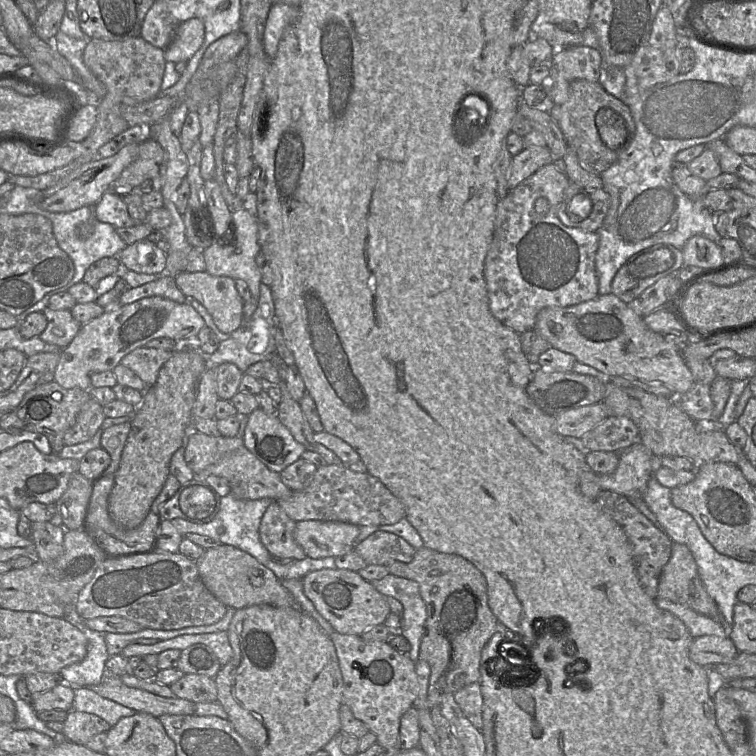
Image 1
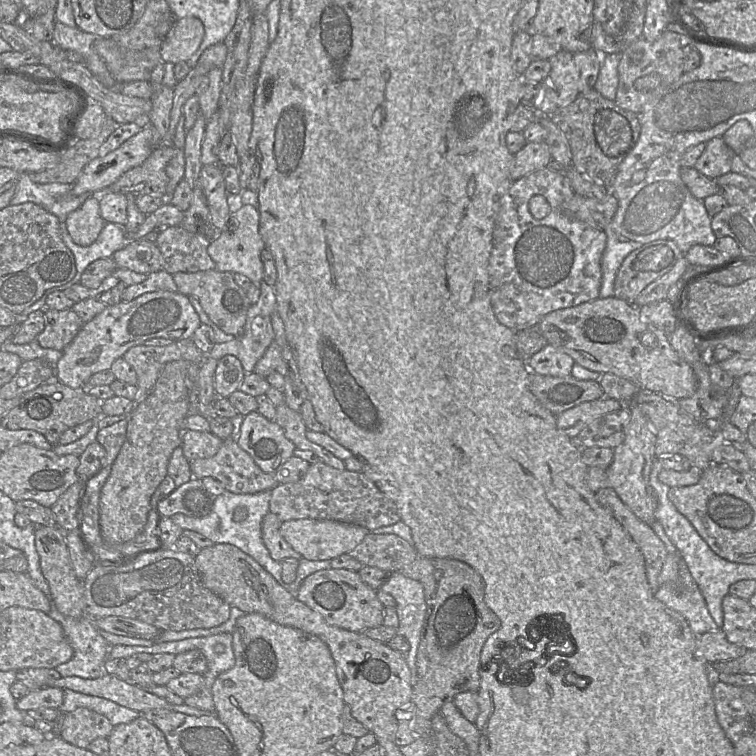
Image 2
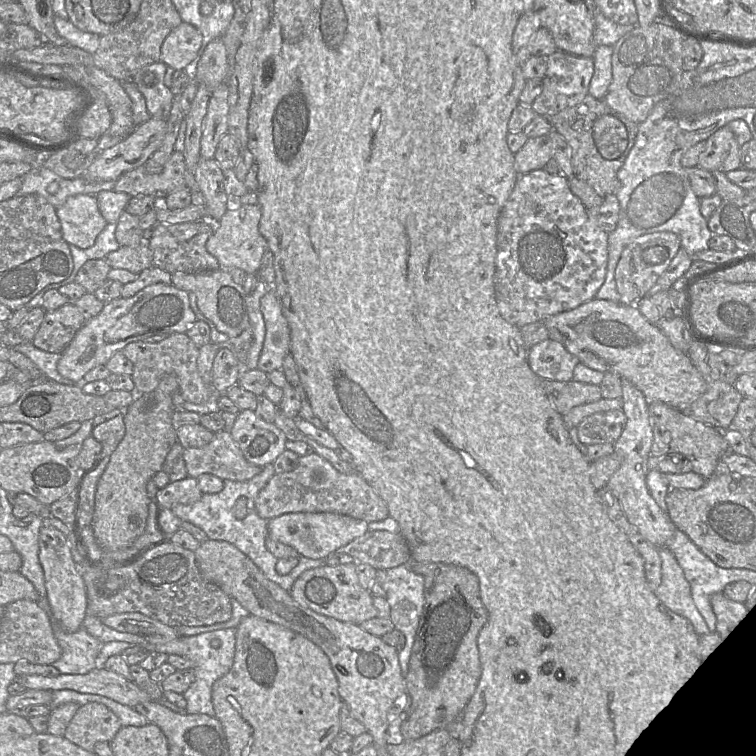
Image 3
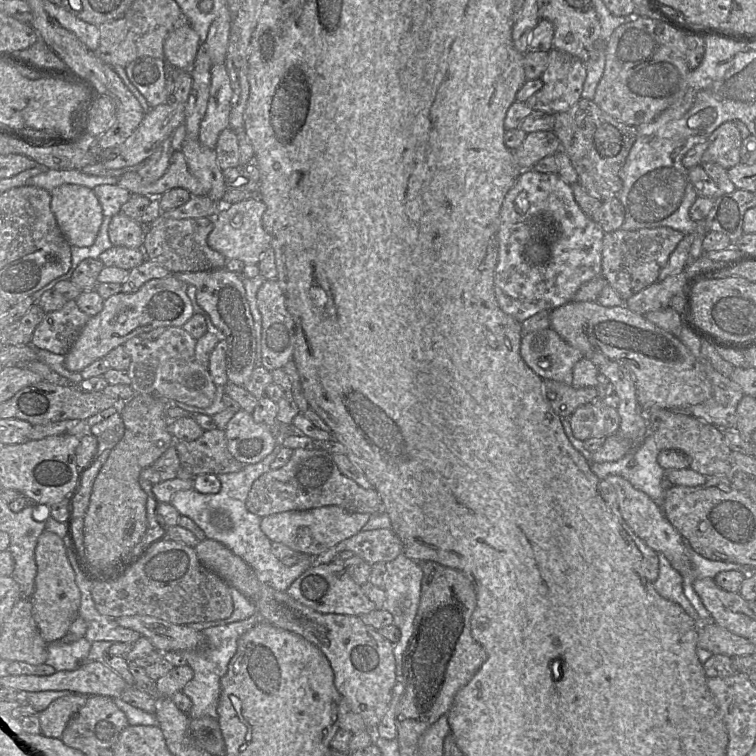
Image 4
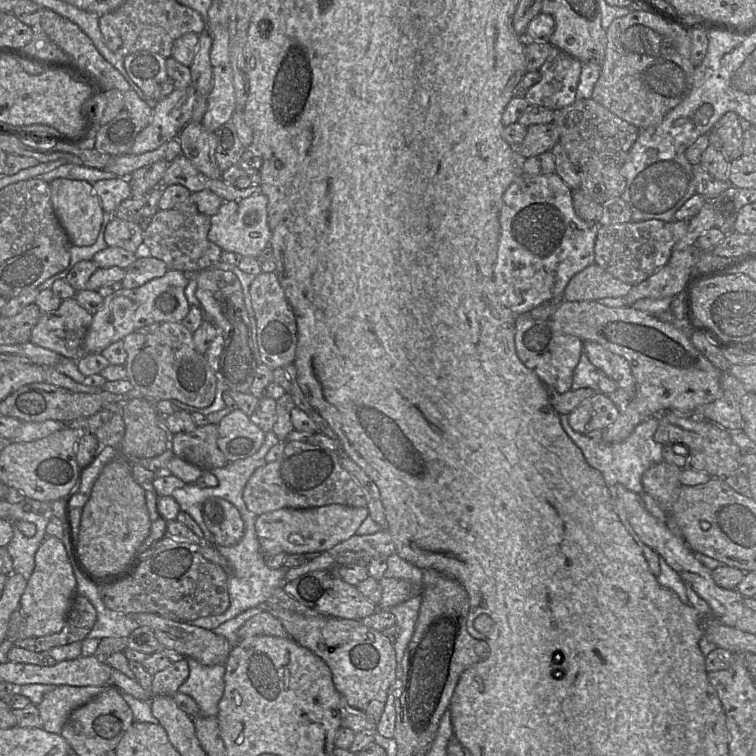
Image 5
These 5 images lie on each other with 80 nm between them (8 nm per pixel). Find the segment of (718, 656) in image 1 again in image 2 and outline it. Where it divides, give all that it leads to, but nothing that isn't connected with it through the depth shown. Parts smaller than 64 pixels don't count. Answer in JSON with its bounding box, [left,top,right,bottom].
[697,631,747,663]

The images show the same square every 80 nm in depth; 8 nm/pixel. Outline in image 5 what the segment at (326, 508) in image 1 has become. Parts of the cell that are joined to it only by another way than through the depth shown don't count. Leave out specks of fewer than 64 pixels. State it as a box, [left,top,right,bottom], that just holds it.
[243,440,368,516]

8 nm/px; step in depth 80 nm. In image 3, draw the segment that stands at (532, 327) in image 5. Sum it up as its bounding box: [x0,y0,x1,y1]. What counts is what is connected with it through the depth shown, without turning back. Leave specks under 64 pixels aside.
[527,339,580,381]

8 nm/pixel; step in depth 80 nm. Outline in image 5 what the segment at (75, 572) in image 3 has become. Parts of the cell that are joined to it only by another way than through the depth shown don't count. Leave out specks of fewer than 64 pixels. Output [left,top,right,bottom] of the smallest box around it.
[19,535,76,638]

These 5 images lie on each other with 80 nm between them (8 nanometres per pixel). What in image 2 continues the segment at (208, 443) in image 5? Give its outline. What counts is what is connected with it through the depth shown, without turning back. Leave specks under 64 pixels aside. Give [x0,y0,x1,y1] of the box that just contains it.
[189,437,278,494]

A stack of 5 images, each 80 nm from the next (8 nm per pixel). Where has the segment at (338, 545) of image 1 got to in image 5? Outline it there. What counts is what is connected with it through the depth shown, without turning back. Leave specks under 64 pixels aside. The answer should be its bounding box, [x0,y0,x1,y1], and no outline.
[256,504,369,556]

